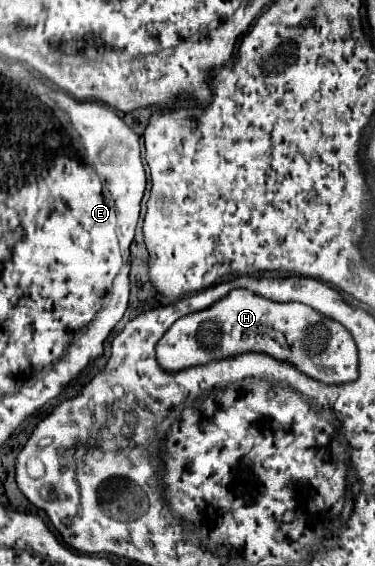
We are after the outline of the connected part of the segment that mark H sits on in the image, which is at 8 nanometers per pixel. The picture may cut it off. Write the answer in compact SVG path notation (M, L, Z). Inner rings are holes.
M235 289L211 307L175 321L157 345L157 361L167 371L181 371L247 351L291 361L323 383L345 383L357 377L357 347L351 333L337 321L301 303L277 303L247 289Z

